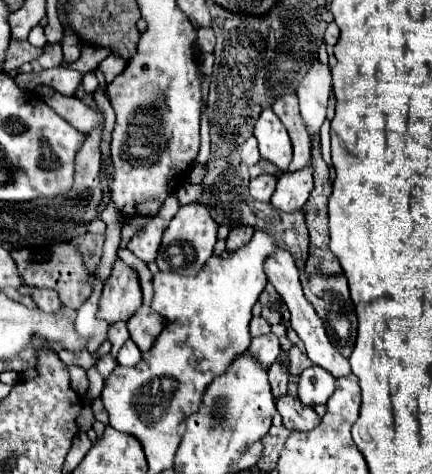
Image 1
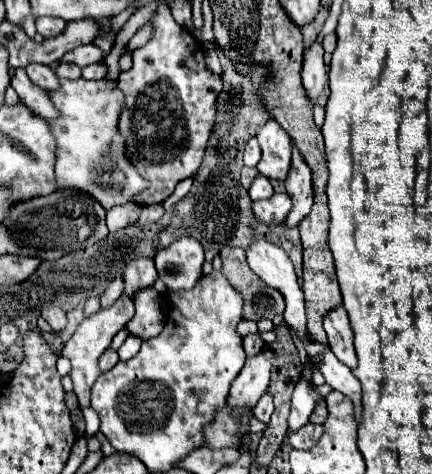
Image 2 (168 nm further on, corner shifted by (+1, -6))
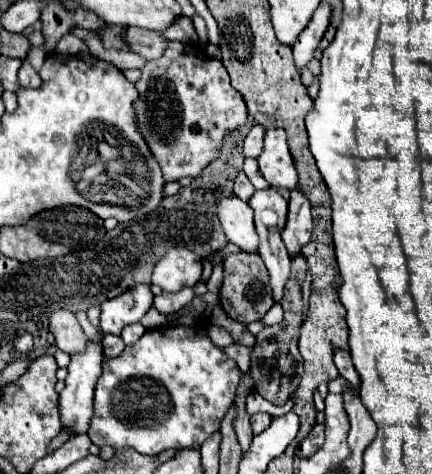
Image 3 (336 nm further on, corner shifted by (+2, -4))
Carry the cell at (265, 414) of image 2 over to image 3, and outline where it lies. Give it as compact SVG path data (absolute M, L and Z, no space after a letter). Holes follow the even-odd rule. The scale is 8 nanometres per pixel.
M267 412L251 416L251 426L253 426L253 432L255 432L255 434L263 432L269 424L271 424L271 414L267 414Z

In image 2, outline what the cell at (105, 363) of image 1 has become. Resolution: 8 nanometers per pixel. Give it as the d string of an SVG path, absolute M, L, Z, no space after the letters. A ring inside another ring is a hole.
M108 348L108 350L100 356L100 370L102 370L102 372L106 372L106 370L114 368L118 360L120 360L120 358L118 358L118 352L116 352L116 350L112 350L112 348Z

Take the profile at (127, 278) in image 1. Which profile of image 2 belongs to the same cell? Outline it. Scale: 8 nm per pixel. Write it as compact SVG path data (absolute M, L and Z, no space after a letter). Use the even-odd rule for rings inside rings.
M120 296L108 310L100 310L94 316L86 318L76 332L72 334L72 338L64 344L60 356L66 356L72 362L72 370L70 370L70 378L74 382L74 392L78 396L78 406L84 410L90 406L90 388L96 382L96 378L100 376L100 368L98 368L98 358L100 354L110 346L112 338L116 336L116 332L120 328L124 328L128 324L128 320L134 316L134 304L132 300L128 300L126 296Z

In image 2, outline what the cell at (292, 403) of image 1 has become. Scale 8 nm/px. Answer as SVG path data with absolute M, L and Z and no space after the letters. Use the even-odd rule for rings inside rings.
M306 424L304 428L300 428L298 432L294 432L292 436L288 436L288 444L296 450L310 450L312 446L318 444L320 436L322 436L322 426L320 424Z

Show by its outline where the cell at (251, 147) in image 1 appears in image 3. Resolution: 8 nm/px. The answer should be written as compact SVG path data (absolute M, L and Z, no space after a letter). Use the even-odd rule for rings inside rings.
M255 124L249 134L245 136L245 144L243 144L243 154L245 158L259 158L261 148L263 148L263 136L265 136L265 128Z

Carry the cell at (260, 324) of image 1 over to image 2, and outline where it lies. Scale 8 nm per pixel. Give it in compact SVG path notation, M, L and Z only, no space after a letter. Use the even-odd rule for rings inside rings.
M250 334L250 336L246 336L244 342L242 342L242 348L244 348L244 352L246 352L248 358L250 358L250 356L256 356L256 354L262 350L262 346L264 346L264 342L262 342L262 338L260 338L258 334Z

